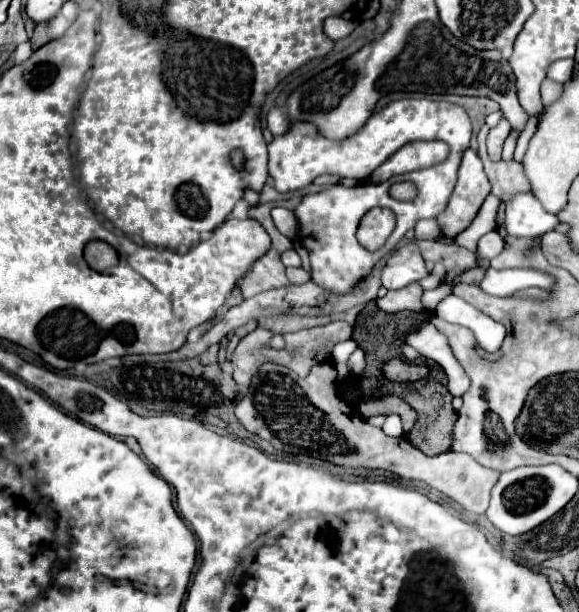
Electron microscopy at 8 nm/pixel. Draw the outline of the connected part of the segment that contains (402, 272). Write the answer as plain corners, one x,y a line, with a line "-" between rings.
409,243
403,249
399,249
393,257
387,259
387,265
383,267
383,287
401,289
409,283
421,281
427,275
429,271
425,267
425,261
417,245

